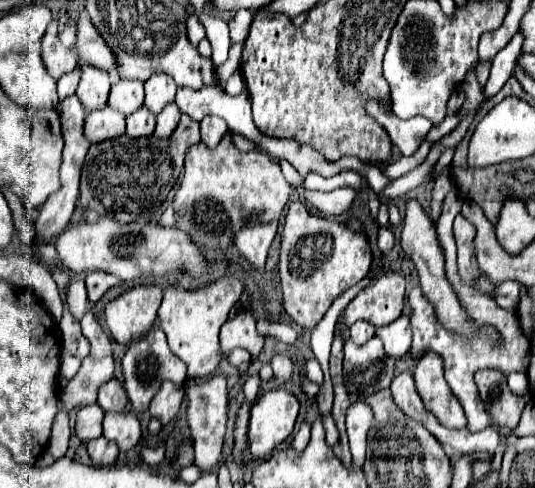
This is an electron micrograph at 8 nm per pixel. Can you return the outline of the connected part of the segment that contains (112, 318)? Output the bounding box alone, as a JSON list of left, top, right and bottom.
[105,287,163,345]

